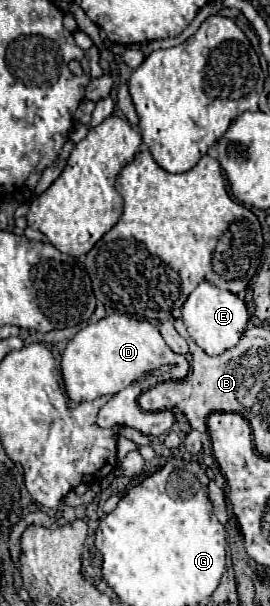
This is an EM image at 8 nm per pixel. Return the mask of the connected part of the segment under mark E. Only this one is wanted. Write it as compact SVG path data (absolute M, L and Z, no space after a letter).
M202 281L186 299L186 303L182 307L182 321L188 329L188 335L208 355L220 355L240 341L240 337L246 329L246 323L248 323L248 309L246 309L244 301L238 299L238 295L234 295L230 291L222 291L216 285Z

